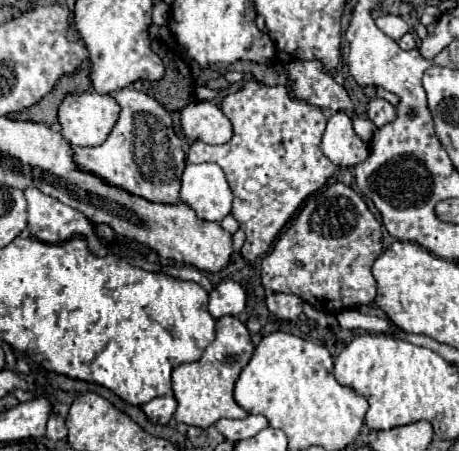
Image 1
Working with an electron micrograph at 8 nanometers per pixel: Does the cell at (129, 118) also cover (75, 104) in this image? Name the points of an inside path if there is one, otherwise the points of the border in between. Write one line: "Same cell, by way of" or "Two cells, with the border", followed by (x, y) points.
Two cells, with the border (73, 146), (98, 147), (98, 145), (102, 145), (106, 141), (114, 125), (118, 122), (121, 111), (120, 105), (116, 103), (113, 95)

